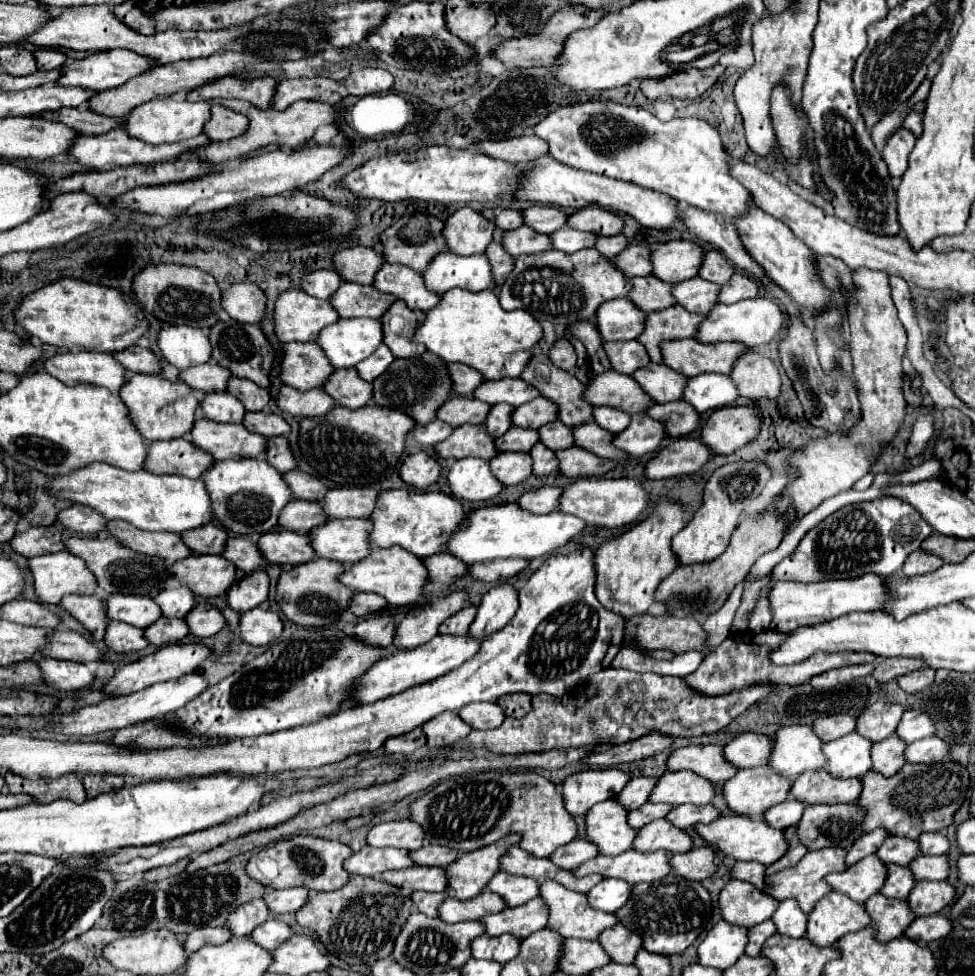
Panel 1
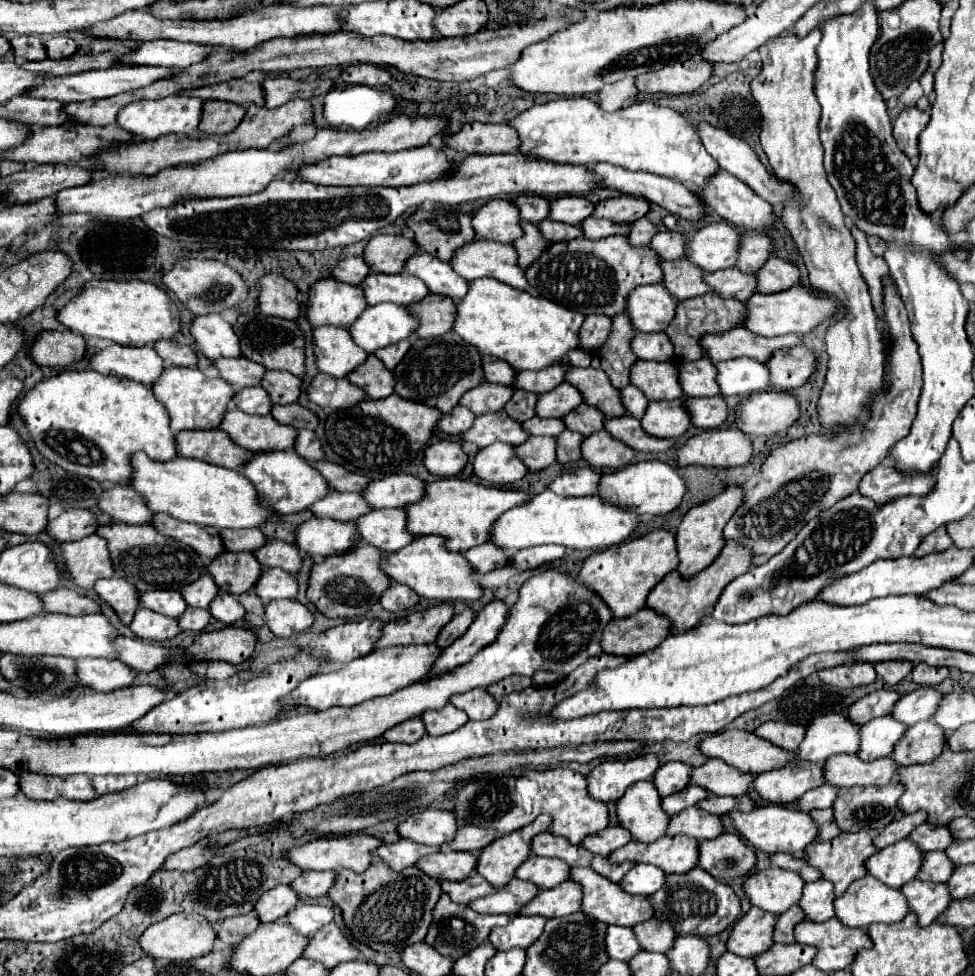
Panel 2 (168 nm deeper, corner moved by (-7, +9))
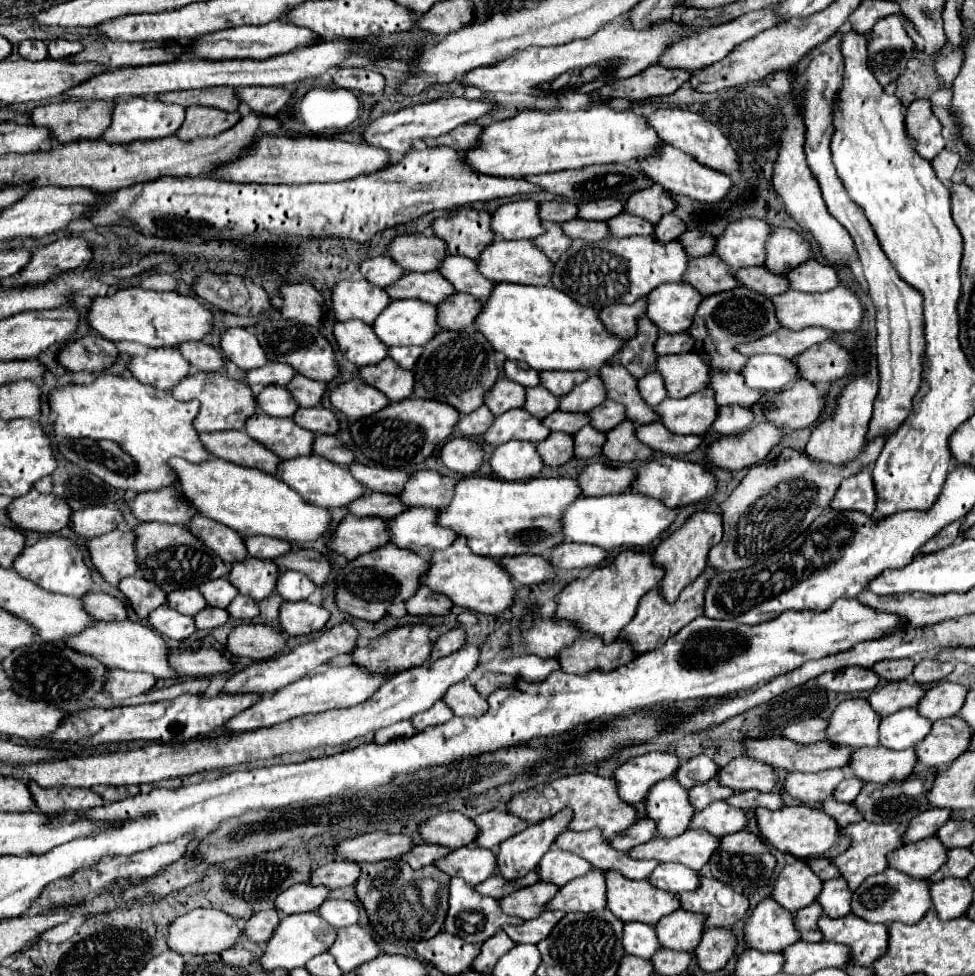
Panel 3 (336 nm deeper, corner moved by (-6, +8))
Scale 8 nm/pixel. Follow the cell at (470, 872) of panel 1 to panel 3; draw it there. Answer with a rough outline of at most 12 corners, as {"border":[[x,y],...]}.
{"border":[[572,811],[500,843],[498,873],[516,881],[536,869]]}

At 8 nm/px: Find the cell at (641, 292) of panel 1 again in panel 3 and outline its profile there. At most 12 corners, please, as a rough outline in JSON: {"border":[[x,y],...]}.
{"border":[[716,255],[688,263],[684,281],[708,297],[738,287]]}

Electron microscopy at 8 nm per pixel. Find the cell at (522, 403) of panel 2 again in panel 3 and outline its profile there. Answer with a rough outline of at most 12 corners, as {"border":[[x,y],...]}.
{"border":[[540,385],[526,389],[524,411],[544,419],[558,397]]}

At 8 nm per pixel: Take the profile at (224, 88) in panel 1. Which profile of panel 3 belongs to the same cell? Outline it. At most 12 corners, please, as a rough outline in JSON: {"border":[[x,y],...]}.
{"border":[[228,87],[172,91],[158,101],[182,107],[206,105],[238,111],[236,89]]}

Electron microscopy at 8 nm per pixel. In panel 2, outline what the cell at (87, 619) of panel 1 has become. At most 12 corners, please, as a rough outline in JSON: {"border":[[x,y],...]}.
{"border":[[105,578],[95,592],[113,606],[125,626],[141,594],[123,578]]}

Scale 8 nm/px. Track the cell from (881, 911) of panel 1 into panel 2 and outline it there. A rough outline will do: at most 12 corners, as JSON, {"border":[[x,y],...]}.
{"border":[[913,880],[901,888],[919,926],[953,902],[947,884]]}

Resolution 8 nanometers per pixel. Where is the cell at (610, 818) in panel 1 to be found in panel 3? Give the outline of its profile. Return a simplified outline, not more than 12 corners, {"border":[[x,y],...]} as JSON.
{"border":[[674,777],[644,799],[658,837],[688,829],[694,807]]}

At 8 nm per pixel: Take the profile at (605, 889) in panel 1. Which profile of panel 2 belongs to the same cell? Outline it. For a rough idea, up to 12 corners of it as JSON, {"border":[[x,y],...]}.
{"border":[[637,864],[621,880],[629,894],[653,894],[667,874],[651,864]]}

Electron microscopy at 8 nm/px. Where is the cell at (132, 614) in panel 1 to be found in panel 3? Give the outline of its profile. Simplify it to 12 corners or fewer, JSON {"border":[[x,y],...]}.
{"border":[[196,589],[168,593],[166,605],[196,615],[206,601]]}

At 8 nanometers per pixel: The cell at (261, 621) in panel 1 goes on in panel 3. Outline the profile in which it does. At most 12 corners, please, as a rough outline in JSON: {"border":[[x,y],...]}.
{"border":[[284,601],[280,627],[290,637],[320,631],[330,613],[308,601]]}

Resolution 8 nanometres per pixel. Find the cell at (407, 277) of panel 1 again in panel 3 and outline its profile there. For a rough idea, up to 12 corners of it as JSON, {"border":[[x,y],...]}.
{"border":[[444,257],[438,267],[456,291],[486,299],[494,287],[476,261]]}

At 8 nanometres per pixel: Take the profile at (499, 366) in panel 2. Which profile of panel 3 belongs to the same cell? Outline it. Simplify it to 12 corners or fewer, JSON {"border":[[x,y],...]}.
{"border":[[520,361],[502,365],[508,379],[522,387],[540,383],[538,371]]}

